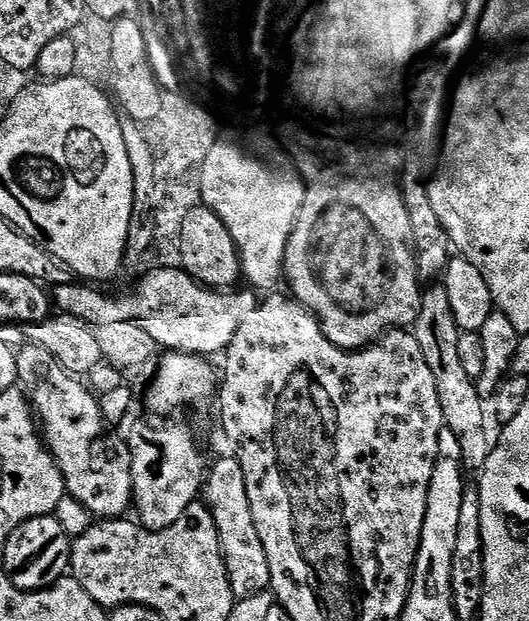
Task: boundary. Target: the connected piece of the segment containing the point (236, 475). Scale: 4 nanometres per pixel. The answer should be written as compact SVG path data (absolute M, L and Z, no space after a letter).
M236 458L222 460L211 467L206 484L207 505L210 507L218 534L222 542L223 556L226 557L230 584L237 599L246 599L270 588L271 568L267 552L252 519L251 503L248 502L243 468Z

